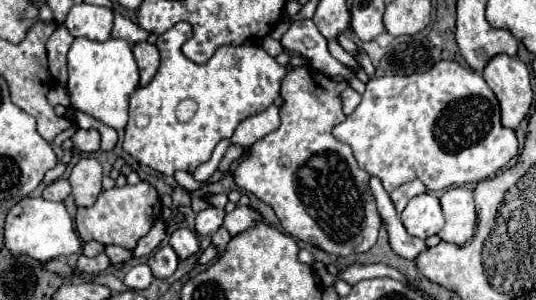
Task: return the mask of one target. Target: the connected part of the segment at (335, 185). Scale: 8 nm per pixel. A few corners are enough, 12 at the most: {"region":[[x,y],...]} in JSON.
{"region":[[293,57],[233,173],[285,233],[365,253],[381,217],[335,83]]}

